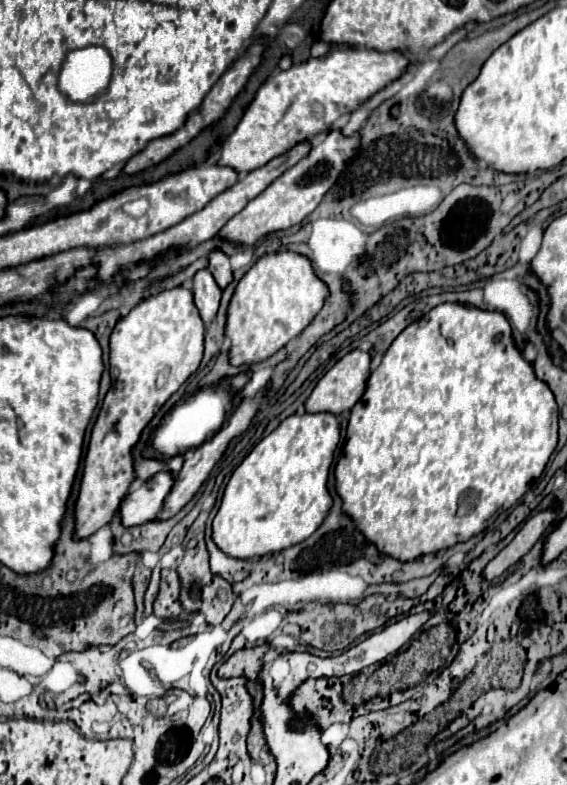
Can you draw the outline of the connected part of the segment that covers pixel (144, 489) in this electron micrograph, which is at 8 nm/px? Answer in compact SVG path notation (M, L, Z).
M162 470L154 474L150 480L146 480L142 486L132 490L120 506L124 526L138 526L154 520L160 514L164 498L172 490L172 486L174 476L168 470Z

